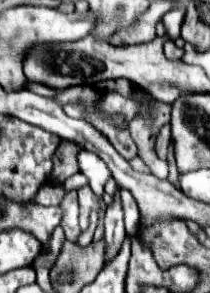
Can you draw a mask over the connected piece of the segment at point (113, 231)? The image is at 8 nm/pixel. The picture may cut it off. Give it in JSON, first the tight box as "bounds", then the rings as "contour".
{"bounds":[104,193,126,263],"contour":[[[116,193],[114,195],[116,201],[114,205],[108,207],[106,215],[104,215],[104,227],[106,227],[106,235],[104,235],[104,241],[106,241],[106,253],[104,253],[104,263],[112,261],[122,243],[124,243],[124,237],[126,237],[126,231],[124,231],[124,221],[122,221],[122,207],[120,207],[120,195]]]}

